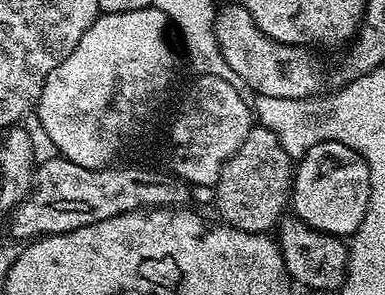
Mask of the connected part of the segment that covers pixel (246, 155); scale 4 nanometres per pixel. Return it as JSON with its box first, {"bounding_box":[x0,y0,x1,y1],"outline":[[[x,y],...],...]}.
{"bounding_box":[215,127,294,233],"outline":[[[250,127],[243,146],[222,166],[217,178],[215,200],[217,196],[217,212],[221,215],[218,217],[230,228],[268,233],[282,219],[284,208],[290,203],[294,175],[294,161],[289,159],[287,150],[279,146],[279,138],[266,128]]]}

